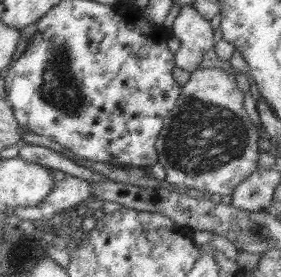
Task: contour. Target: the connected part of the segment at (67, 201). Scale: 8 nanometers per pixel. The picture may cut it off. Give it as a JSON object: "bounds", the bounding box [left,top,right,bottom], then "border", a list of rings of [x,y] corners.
{"bounds":[43,175,93,212],"border":[[[67,175],[65,179],[54,183],[51,193],[43,202],[53,204],[61,212],[66,207],[74,207],[85,200],[93,200],[92,189],[91,181]]]}

